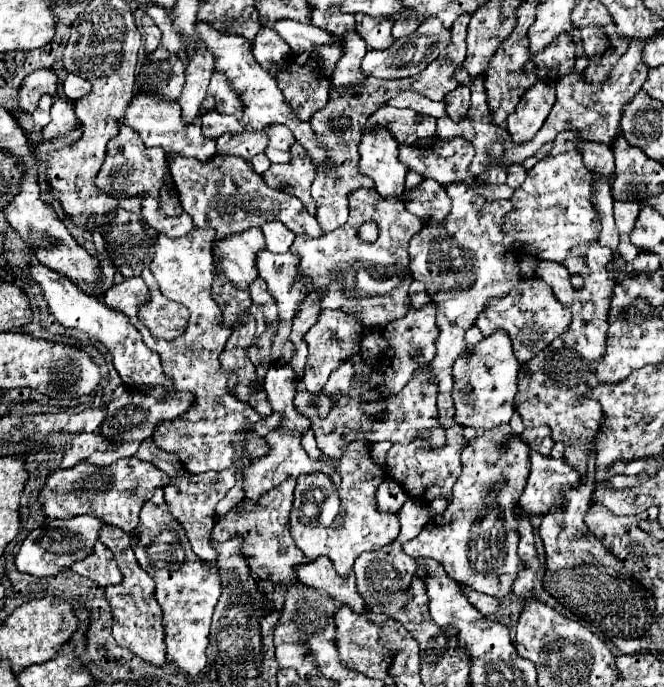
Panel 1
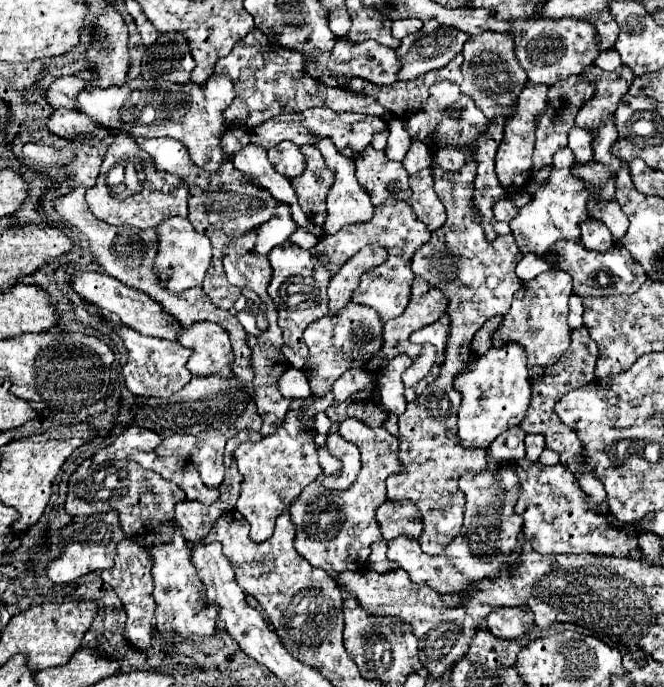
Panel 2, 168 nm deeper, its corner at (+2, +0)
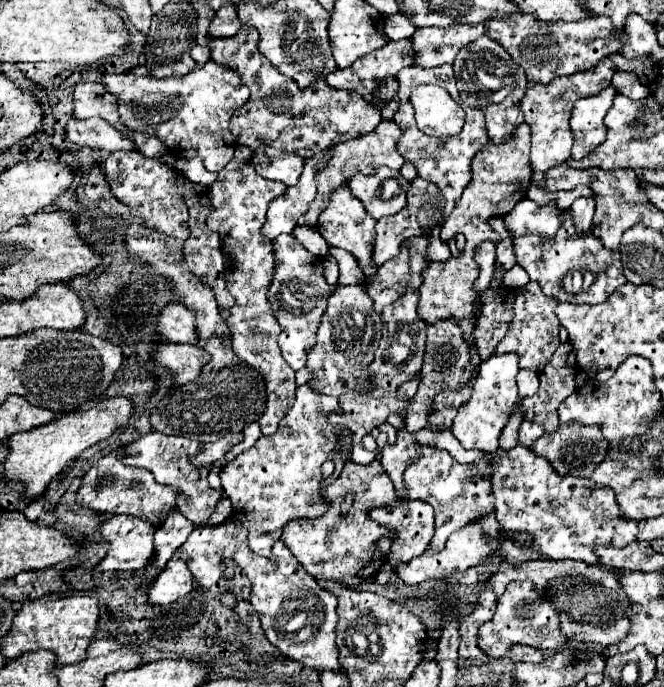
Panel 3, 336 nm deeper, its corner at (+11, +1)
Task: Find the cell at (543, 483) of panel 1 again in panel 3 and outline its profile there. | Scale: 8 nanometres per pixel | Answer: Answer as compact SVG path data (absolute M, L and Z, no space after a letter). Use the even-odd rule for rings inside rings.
M516 446L512 450L496 452L496 472L492 476L492 496L496 498L496 520L506 532L530 532L534 536L534 550L546 554L552 560L582 560L588 564L598 564L594 548L598 546L628 546L636 540L638 522L632 522L620 514L620 506L612 490L600 490L592 486L592 480L576 476L560 476L546 458L532 454L530 448Z

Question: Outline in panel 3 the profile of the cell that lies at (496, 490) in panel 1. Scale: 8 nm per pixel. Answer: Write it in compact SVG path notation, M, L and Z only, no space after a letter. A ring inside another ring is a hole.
M488 514L488 516L484 516L484 518L480 518L480 520L472 522L472 524L468 524L466 528L456 530L456 532L448 538L444 550L440 550L440 552L426 550L422 556L412 558L412 560L406 562L406 564L400 564L400 566L396 568L396 574L398 574L400 580L404 580L406 584L420 584L420 582L424 582L424 580L428 580L428 578L444 578L444 576L450 576L450 574L454 574L454 572L462 572L462 570L468 570L468 568L472 568L472 566L478 566L484 558L488 558L488 556L498 548L500 542L502 542L502 536L498 534L498 522L496 522L494 514Z

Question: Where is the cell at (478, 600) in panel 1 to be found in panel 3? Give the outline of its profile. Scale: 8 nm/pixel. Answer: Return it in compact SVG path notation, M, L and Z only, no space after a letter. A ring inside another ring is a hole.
M510 582L506 592L498 598L498 608L492 620L484 622L478 630L478 646L490 658L502 658L514 644L526 644L542 650L562 650L568 638L560 632L560 618L556 608L536 592L532 582Z

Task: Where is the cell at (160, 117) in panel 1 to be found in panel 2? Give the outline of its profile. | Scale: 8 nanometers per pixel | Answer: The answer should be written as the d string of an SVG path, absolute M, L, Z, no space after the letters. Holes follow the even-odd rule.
M213 75L205 87L193 83L171 83L171 81L145 81L131 79L121 87L89 89L77 95L77 111L85 113L95 123L107 129L123 129L135 137L173 137L189 149L191 161L207 171L217 171L225 153L219 147L219 137L227 131L223 127L223 109L231 105L235 97L233 83L225 75Z

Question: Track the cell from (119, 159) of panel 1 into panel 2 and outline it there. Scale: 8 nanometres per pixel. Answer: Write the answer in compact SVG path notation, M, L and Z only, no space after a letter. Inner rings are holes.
M117 131L107 147L97 183L87 191L87 205L97 219L111 225L149 229L175 215L187 217L187 185L177 175L157 171L153 161L149 161L149 155L137 147L133 135Z

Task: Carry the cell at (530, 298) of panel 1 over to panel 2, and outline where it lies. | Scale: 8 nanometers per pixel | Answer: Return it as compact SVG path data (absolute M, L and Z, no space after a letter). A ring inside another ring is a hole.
M552 269L551 271L543 272L539 274L535 279L524 282L520 289L515 293L513 297L513 305L511 309L503 315L503 321L501 325L497 327L497 331L493 333L493 345L497 343L497 347L505 345L507 341L513 341L513 343L519 343L525 353L527 353L527 367L547 367L551 363L555 363L561 353L569 347L571 343L571 329L567 325L567 301L572 293L573 281L571 276L559 269Z

